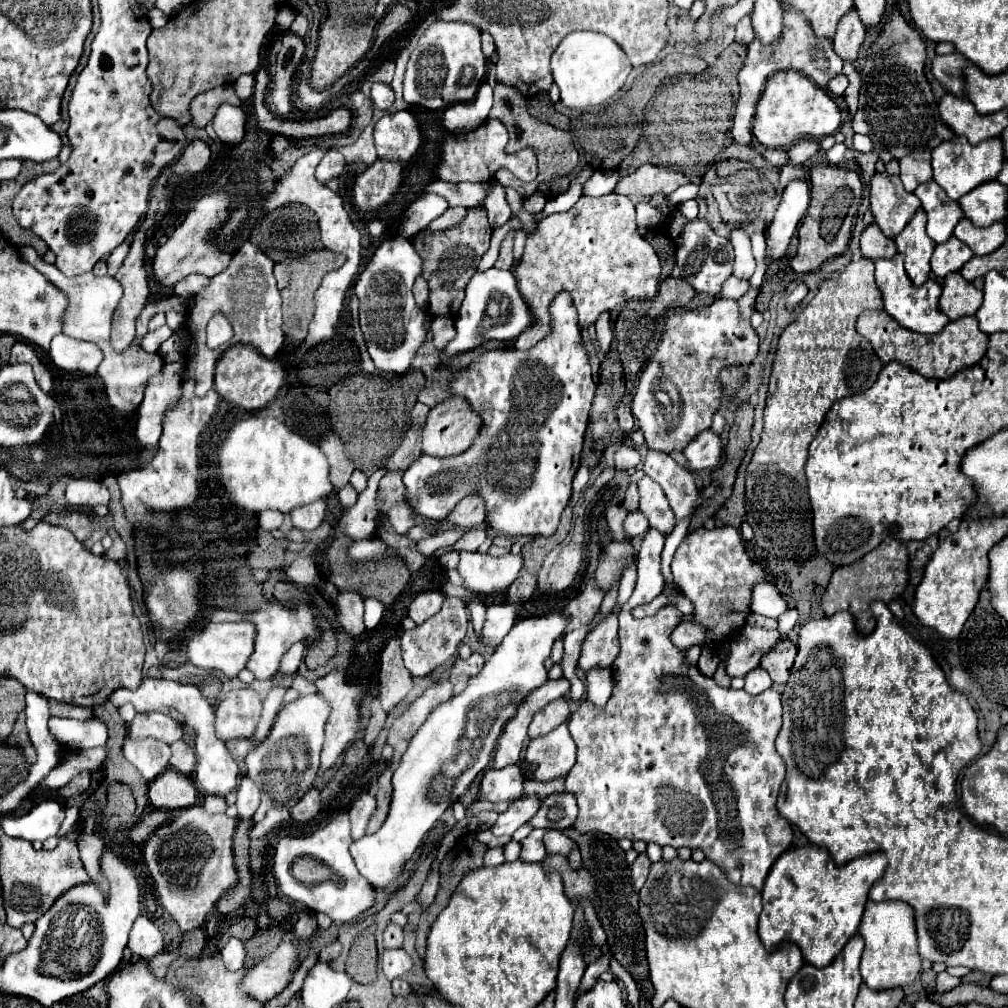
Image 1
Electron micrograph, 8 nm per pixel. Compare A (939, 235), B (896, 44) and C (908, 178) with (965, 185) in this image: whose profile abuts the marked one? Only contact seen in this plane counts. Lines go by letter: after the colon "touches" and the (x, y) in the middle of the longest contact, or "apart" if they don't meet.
A: touches (944, 191)
B: touches (942, 142)
C: touches (931, 165)

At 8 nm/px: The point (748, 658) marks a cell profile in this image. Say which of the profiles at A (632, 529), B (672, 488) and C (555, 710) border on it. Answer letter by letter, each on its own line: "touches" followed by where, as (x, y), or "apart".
A: apart
B: apart
C: apart

